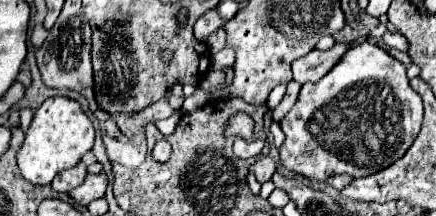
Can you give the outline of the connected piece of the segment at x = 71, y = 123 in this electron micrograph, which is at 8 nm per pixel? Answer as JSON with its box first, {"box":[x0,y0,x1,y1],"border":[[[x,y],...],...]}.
{"box":[16,98,94,184],"border":[[[48,98],[32,118],[30,128],[26,130],[24,142],[16,154],[18,168],[22,176],[30,184],[50,184],[56,174],[66,168],[72,168],[80,162],[82,154],[86,154],[94,144],[94,128],[92,122],[80,110],[80,104],[70,98]]]}

